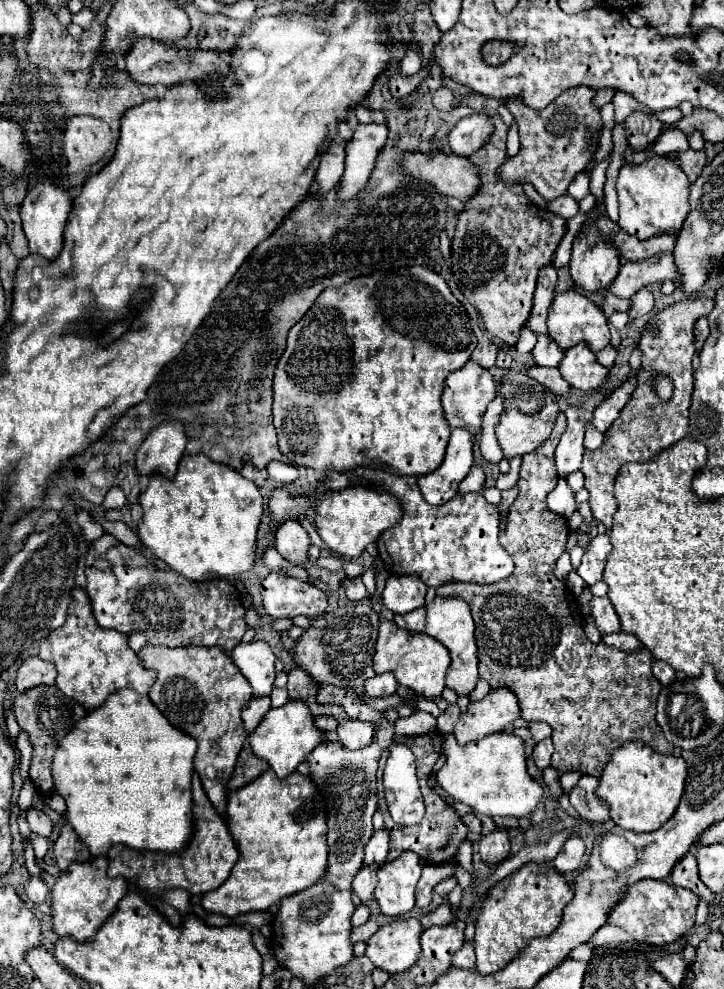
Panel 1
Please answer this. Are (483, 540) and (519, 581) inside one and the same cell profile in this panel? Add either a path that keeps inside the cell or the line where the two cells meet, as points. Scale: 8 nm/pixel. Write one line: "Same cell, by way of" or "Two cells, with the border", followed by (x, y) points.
Two cells, with the border (437, 589), (448, 582), (455, 581), (490, 585), (511, 576), (515, 568), (514, 561), (499, 543), (499, 531)

